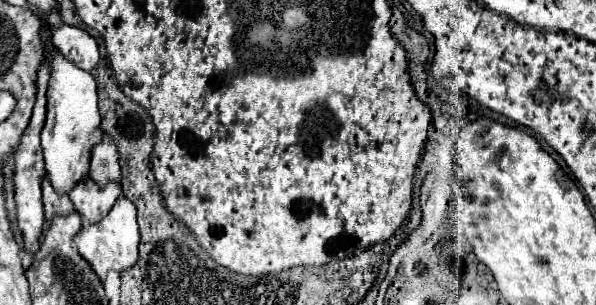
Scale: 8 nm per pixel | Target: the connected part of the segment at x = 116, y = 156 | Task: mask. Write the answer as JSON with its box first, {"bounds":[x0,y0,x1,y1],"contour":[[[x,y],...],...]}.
{"bounds":[90,131,122,189],"contour":[[[102,131],[102,141],[90,151],[90,179],[104,189],[108,183],[122,183],[120,153],[108,133]]]}

